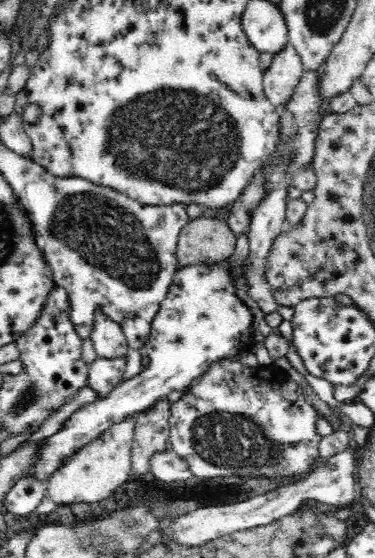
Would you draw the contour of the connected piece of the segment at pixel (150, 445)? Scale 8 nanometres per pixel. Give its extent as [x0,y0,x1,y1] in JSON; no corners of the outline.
[131,396,171,476]

